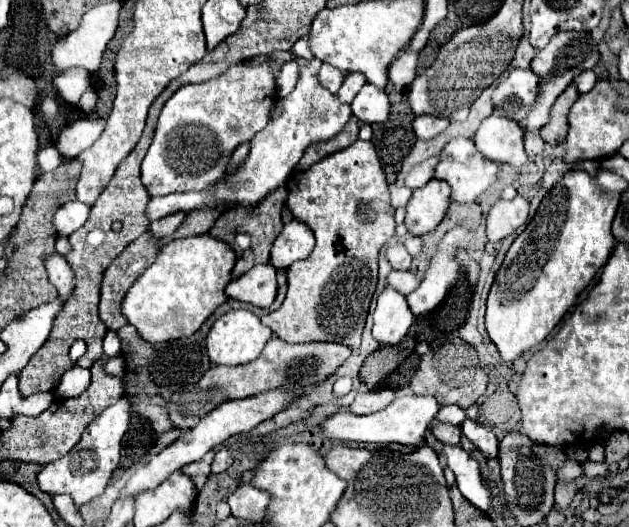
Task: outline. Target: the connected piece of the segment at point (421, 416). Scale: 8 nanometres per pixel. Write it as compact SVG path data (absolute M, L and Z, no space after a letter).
M401 395L391 405L387 405L383 411L377 411L373 415L353 415L349 411L335 413L333 417L325 419L321 429L327 437L339 439L339 441L355 441L355 443L399 443L415 447L421 443L423 433L435 419L441 405L433 395Z

